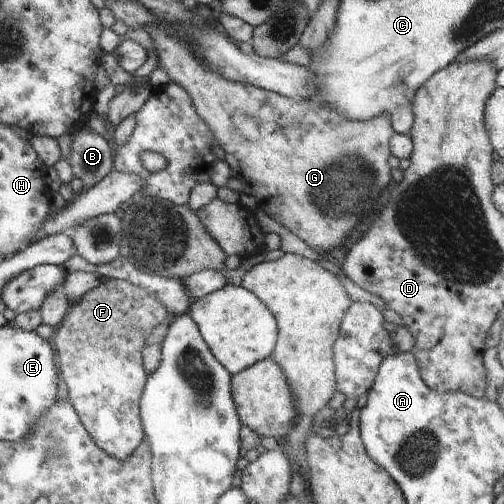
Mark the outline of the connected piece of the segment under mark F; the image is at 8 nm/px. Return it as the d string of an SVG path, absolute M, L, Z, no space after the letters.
M109 279L78 300L57 327L53 343L58 351L62 380L68 387L67 398L98 448L118 460L130 458L145 440L138 402L149 375L144 367L145 343L149 334L159 324L169 324L172 316L155 294L122 279Z

